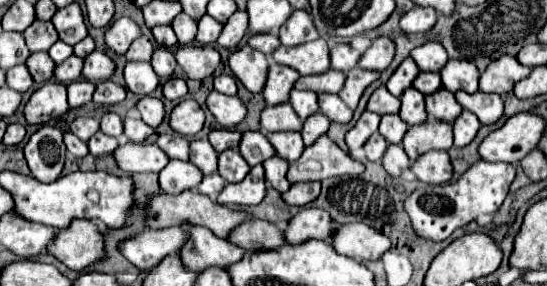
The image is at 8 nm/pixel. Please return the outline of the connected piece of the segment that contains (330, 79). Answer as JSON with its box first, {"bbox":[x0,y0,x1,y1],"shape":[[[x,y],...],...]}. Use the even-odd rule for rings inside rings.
{"bbox":[295,70,345,94],"shape":[[[327,70],[325,74],[315,76],[301,76],[295,84],[297,90],[313,90],[313,92],[329,92],[337,94],[345,84],[345,72],[339,70]]]}

